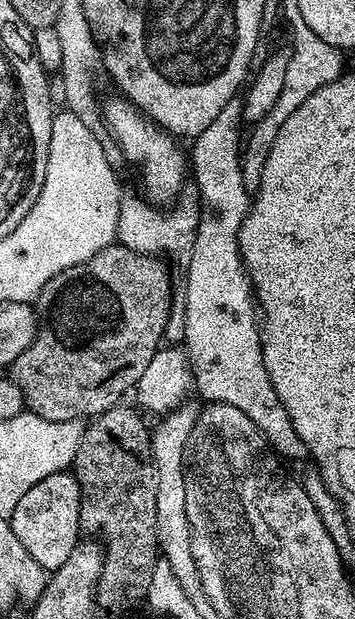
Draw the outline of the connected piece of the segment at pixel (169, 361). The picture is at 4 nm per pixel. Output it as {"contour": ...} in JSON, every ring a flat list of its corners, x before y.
{"contour":[[285,46,278,52,273,52,261,64,261,69,254,71,251,81,244,89,245,101,240,104,240,99,235,98,219,110,219,115,207,125,203,134,192,137,193,152,191,148,191,180,195,185,195,191,201,201,201,217,195,234,195,246,189,252,187,267,189,273,185,276,185,352,179,350,158,349,158,352,148,363,143,372,143,377,137,383,135,389,136,403,146,412,165,416,184,403,184,400,193,384,197,392,202,396,202,401,211,404,226,404,233,406,235,410,241,410,255,422,255,426,261,431,266,445,272,448,278,457,289,460,310,459,309,447,299,438,283,402,275,394,275,386,267,374,267,366,263,362,263,350,261,349,261,329,259,327,259,309,255,303,253,285,249,282,249,273,245,270,245,264,241,261,239,250,239,230,249,213,251,194,243,186,243,170,241,169,241,153,243,151,243,132,241,136,241,112,249,119,256,122,263,119,278,100,283,91,283,77,287,75,287,62,291,62,292,47]]}

